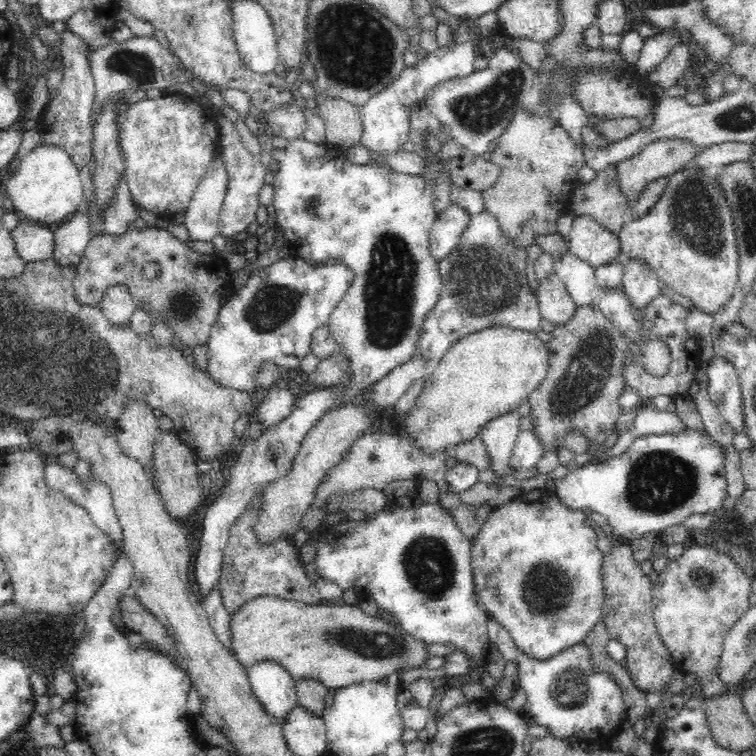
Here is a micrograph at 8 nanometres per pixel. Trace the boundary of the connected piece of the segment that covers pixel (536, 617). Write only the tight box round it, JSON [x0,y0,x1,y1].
[471,488,604,660]

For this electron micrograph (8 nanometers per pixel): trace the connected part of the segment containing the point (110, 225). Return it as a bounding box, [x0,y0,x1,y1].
[103,178,139,235]

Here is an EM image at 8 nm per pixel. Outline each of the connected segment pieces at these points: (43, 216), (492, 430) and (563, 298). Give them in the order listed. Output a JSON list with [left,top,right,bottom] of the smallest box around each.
[[6,143,83,226],[479,411,521,477],[535,273,576,326]]

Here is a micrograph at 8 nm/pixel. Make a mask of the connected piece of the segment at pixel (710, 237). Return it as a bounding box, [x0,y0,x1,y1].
[618,166,739,314]

